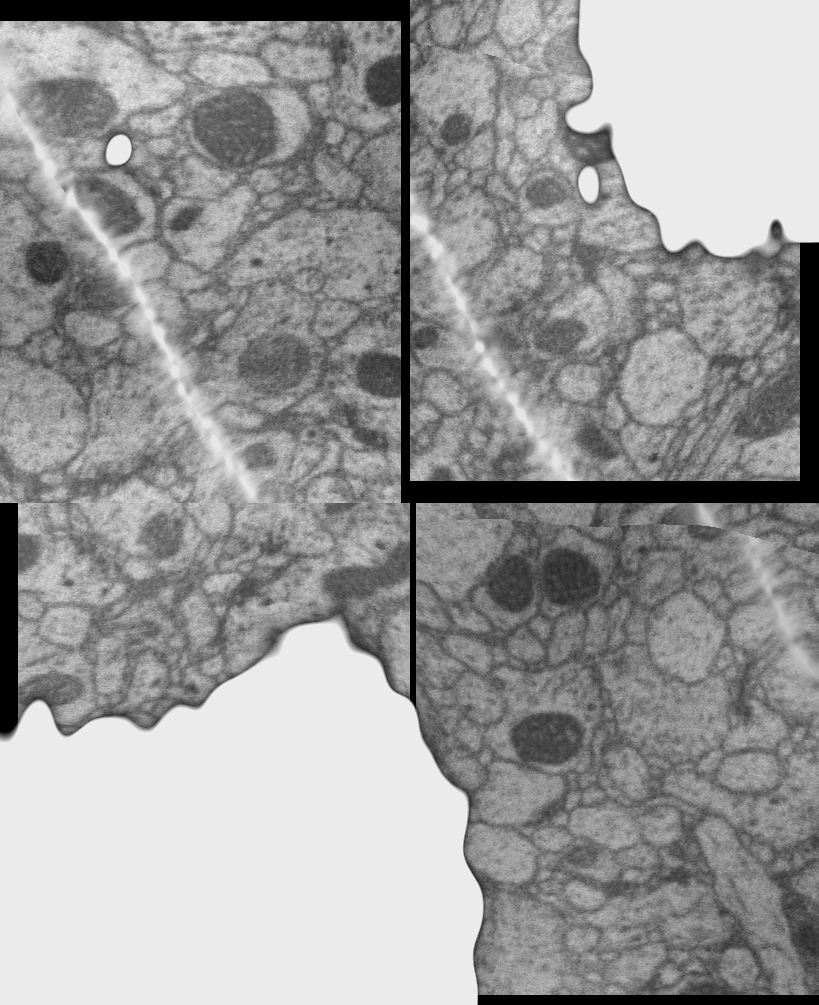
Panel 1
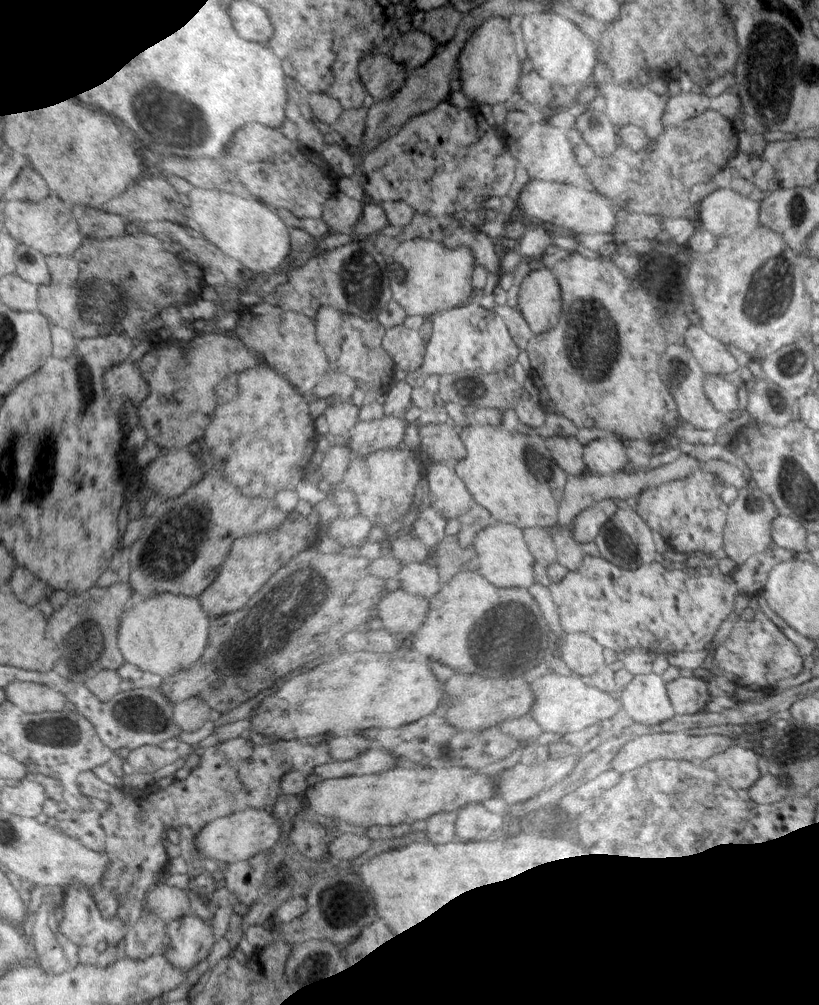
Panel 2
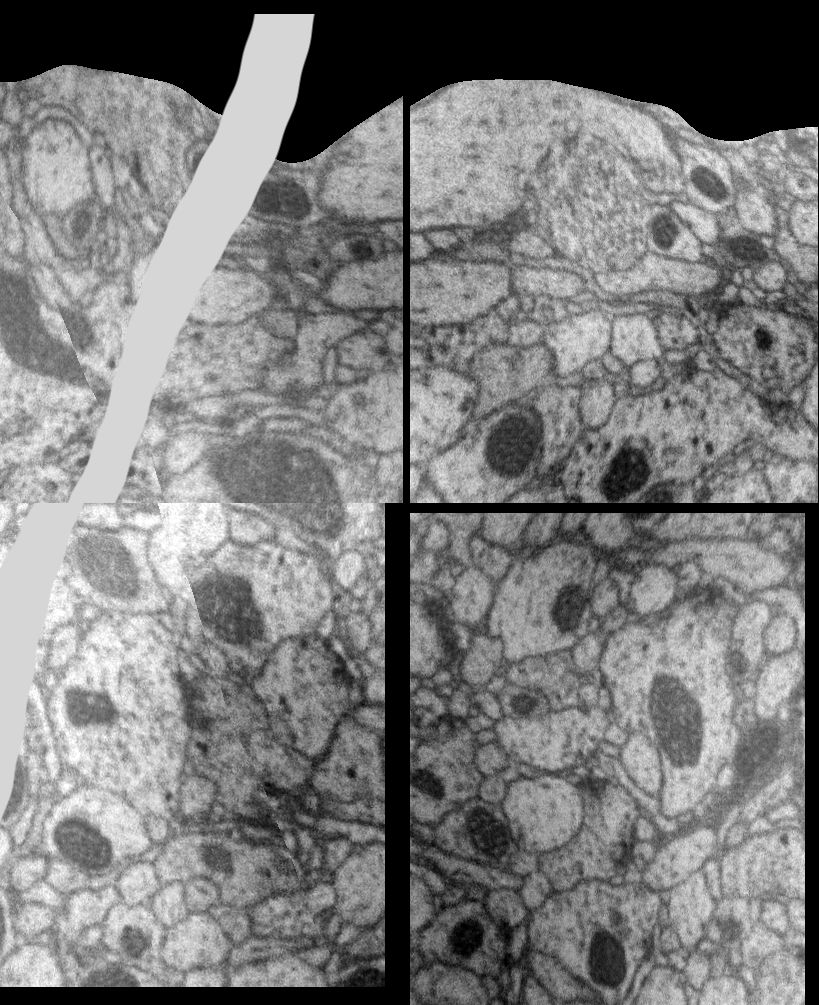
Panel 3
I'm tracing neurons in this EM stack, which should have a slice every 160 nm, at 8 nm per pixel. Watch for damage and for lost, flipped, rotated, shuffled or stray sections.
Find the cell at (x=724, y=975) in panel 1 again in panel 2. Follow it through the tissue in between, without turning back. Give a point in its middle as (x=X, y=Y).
(x=726, y=212)

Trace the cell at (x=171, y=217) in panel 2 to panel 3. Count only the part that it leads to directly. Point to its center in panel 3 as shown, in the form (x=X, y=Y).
(x=254, y=949)

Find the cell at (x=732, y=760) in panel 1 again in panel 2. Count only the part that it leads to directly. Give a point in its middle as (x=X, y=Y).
(x=538, y=300)

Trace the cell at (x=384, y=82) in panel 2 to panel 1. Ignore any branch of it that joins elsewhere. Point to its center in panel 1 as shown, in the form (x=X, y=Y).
(x=479, y=700)

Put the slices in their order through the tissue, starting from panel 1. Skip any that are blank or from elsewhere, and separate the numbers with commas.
1, 3, 2

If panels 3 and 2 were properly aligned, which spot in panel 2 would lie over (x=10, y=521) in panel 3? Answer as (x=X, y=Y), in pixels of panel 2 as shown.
(x=43, y=685)

